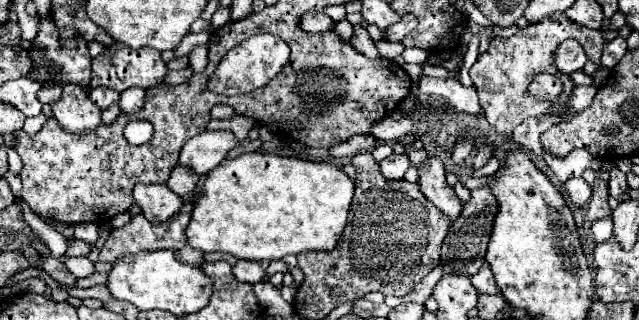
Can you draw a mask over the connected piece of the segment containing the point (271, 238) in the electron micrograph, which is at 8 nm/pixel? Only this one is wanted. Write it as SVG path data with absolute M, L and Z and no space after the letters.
M240 154L206 174L186 238L202 252L230 252L242 260L278 260L304 250L332 250L342 236L354 182L330 162L276 154Z

